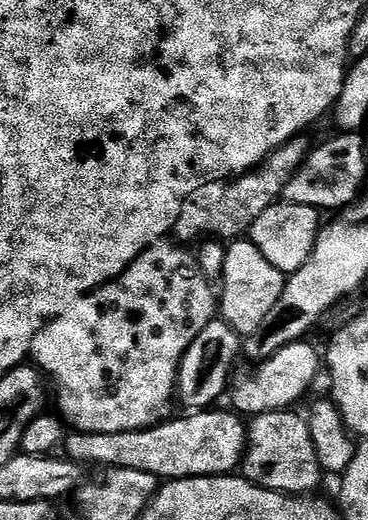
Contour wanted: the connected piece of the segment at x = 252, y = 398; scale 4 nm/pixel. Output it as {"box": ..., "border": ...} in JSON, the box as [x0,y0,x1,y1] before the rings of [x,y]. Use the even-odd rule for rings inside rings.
{"box":[229,340,321,416],"border":[[[300,340],[281,348],[272,358],[262,359],[258,363],[259,370],[240,369],[229,386],[230,405],[243,416],[292,409],[296,405],[294,402],[301,401],[310,392],[311,385],[319,378],[319,370],[321,374],[320,347],[318,350],[309,343]]]}

